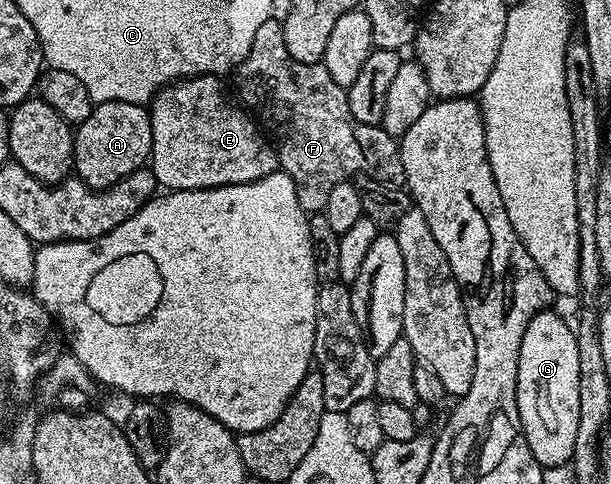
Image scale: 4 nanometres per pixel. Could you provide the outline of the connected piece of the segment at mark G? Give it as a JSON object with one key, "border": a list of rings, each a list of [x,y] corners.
{"border":[[[551,310],[536,313],[522,334],[516,405],[524,440],[541,468],[568,464],[574,454],[574,438],[578,438],[578,342],[573,325]]]}

